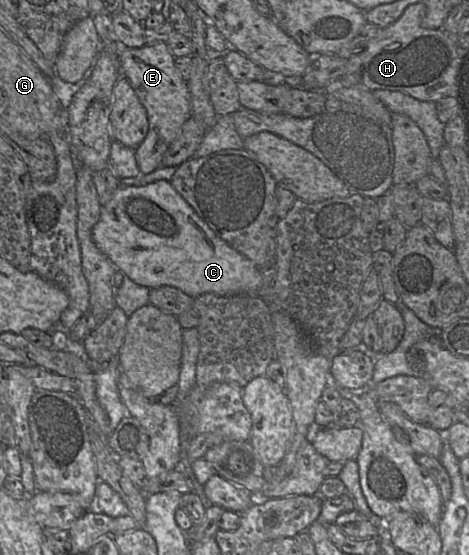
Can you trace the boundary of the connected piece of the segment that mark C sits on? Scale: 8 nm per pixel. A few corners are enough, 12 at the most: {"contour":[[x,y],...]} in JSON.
{"contour":[[170,181],[120,187],[92,238],[150,290],[256,294],[259,267]]}

